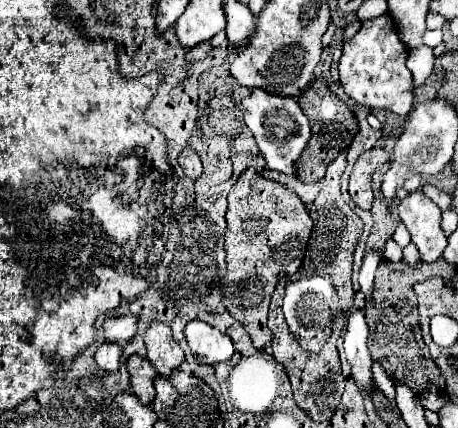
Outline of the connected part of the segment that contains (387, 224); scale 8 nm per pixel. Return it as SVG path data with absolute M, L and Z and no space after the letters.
M390 165L378 169L374 175L372 175L372 183L374 183L374 205L372 205L372 215L374 215L374 225L372 225L372 231L370 231L370 237L368 237L368 251L370 249L384 249L386 241L394 235L394 229L400 225L400 217L396 215L396 211L388 211L388 205L384 203L384 197L380 193L380 185L382 185L382 177L386 173Z

